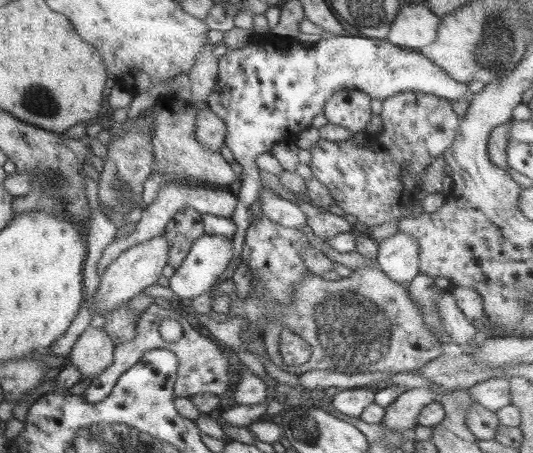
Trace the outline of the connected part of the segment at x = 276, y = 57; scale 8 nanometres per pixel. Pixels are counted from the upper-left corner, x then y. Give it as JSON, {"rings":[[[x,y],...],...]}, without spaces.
{"rings":[[[254,33],[249,44],[240,49],[227,50],[218,58],[217,80],[207,98],[207,107],[225,121],[226,147],[230,149],[236,161],[244,167],[243,174],[240,175],[235,187],[238,203],[232,215],[232,221],[237,227],[232,241],[234,258],[242,255],[246,229],[250,226],[249,208],[258,199],[258,193],[263,188],[258,166],[255,165],[256,157],[270,151],[276,142],[293,142],[303,130],[311,127],[312,119],[323,112],[324,104],[334,93],[343,89],[357,89],[359,92],[367,93],[371,99],[381,101],[407,91],[434,94],[448,101],[456,101],[462,97],[470,101],[473,96],[467,84],[452,79],[439,65],[430,61],[419,50],[401,48],[386,39],[344,35],[321,38],[315,44],[307,45],[283,36]]]}

